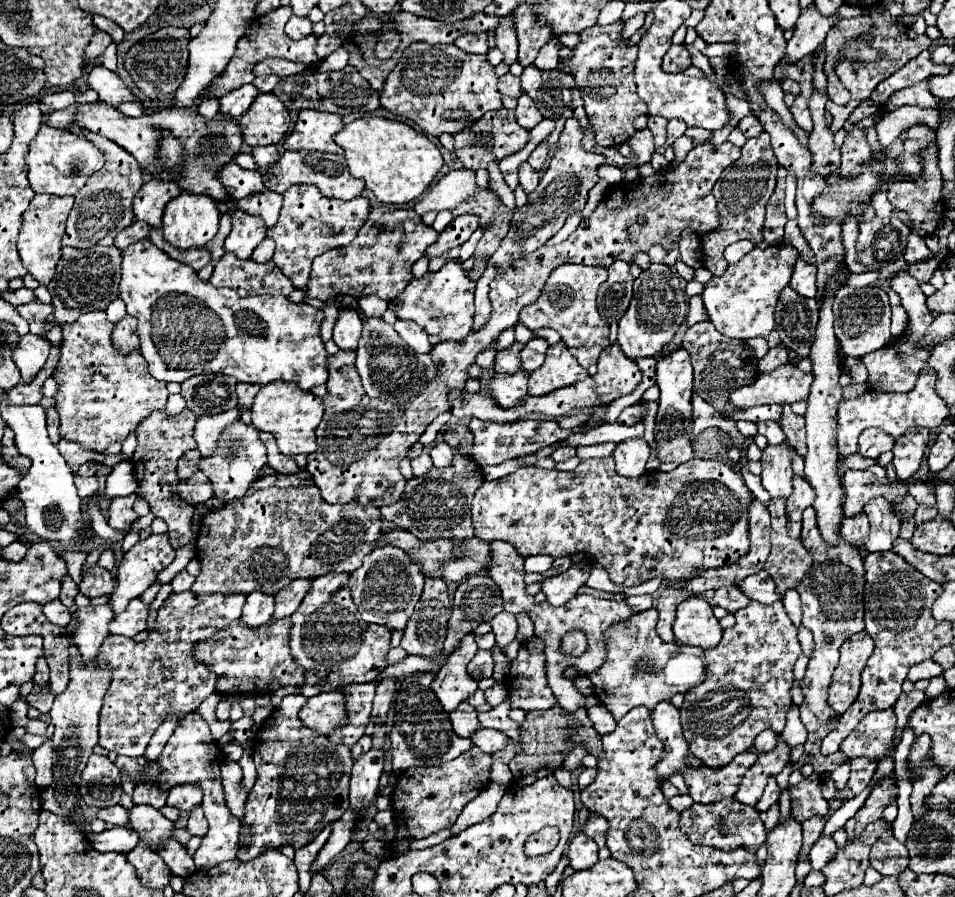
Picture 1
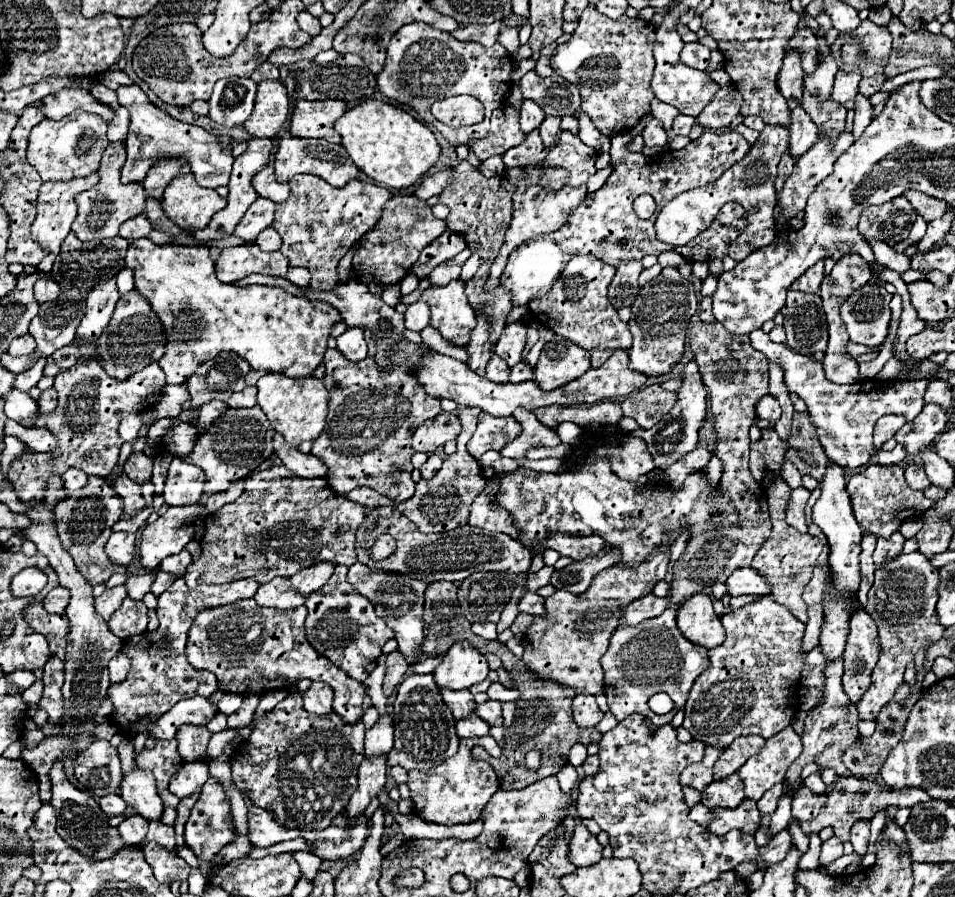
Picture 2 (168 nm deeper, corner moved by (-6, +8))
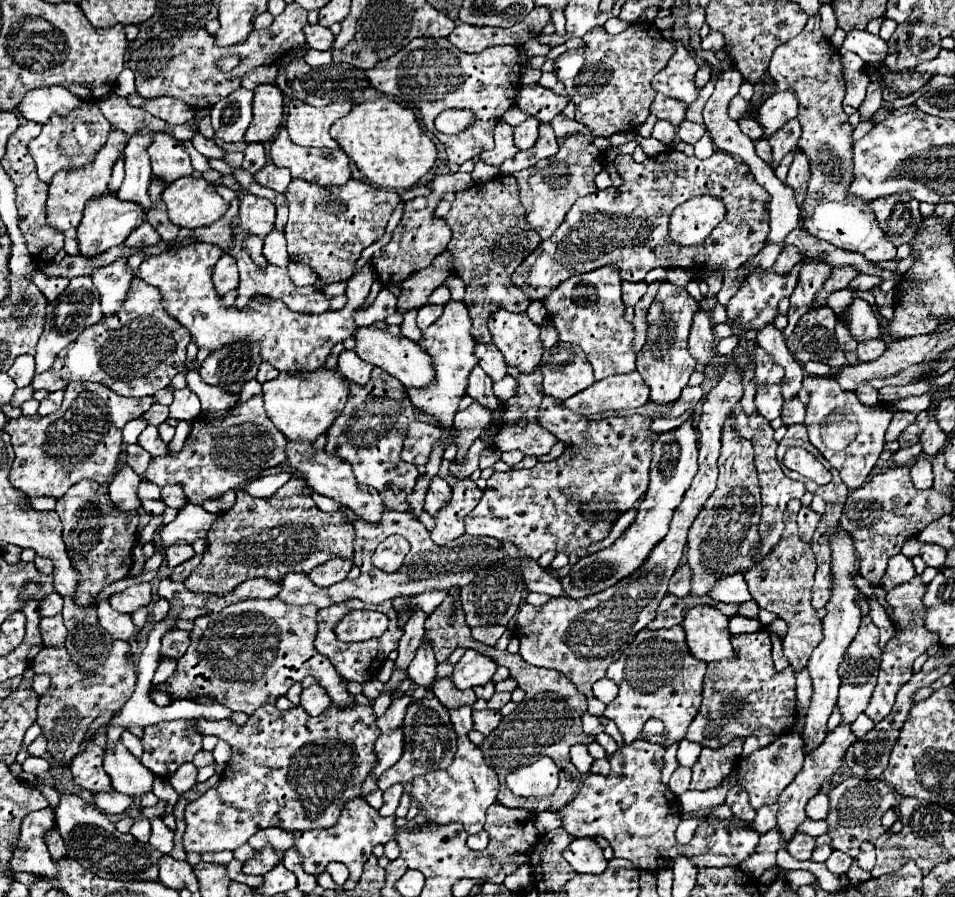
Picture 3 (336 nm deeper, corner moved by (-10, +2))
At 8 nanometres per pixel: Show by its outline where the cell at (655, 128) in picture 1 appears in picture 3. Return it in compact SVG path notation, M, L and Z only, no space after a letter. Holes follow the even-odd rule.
M657 93L653 105L651 105L651 113L657 119L665 119L669 121L673 127L679 127L681 121L685 119L685 111L687 107L681 101L675 101L671 97L663 97L661 93Z

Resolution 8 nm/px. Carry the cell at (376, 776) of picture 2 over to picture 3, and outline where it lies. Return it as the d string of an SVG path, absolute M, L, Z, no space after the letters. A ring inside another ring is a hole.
M397 729L395 733L389 733L387 737L379 737L375 743L375 755L377 755L377 763L371 771L373 779L379 779L383 771L387 771L391 765L395 765L399 761L403 753L403 733L401 729Z

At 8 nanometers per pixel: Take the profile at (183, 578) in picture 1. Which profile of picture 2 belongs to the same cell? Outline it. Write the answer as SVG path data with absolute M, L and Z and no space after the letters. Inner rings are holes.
M183 549L181 553L177 555L169 555L161 565L159 569L161 571L167 571L167 573L173 573L173 575L183 575L187 571L187 565L191 563L191 555L187 549Z

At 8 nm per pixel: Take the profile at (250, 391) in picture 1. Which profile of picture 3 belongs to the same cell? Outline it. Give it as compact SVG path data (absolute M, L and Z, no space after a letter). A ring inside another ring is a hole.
M261 363L259 365L259 373L257 373L257 381L259 383L265 383L265 381L269 381L269 379L275 379L279 375L279 371L273 367L273 365L269 365L269 363Z

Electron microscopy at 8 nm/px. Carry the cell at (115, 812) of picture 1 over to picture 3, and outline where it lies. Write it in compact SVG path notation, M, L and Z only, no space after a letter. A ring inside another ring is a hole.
M97 793L95 795L95 805L99 811L107 813L107 815L123 815L125 811L131 809L133 799L131 797L123 797L123 793Z

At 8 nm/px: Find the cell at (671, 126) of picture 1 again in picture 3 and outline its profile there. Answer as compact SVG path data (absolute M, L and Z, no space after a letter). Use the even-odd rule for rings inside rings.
M683 121L679 127L677 127L677 137L685 143L691 143L695 145L703 135L705 135L705 125L697 125L697 123L691 123L691 121Z

